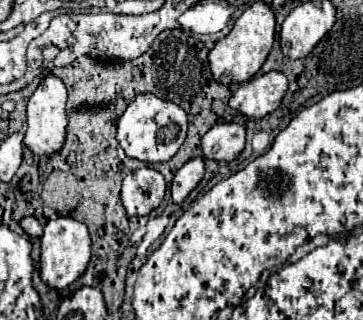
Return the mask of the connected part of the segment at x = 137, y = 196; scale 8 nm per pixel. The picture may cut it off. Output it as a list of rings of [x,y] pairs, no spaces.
[[[139,167],[123,179],[121,201],[127,215],[149,215],[165,197],[165,179],[151,167]]]

